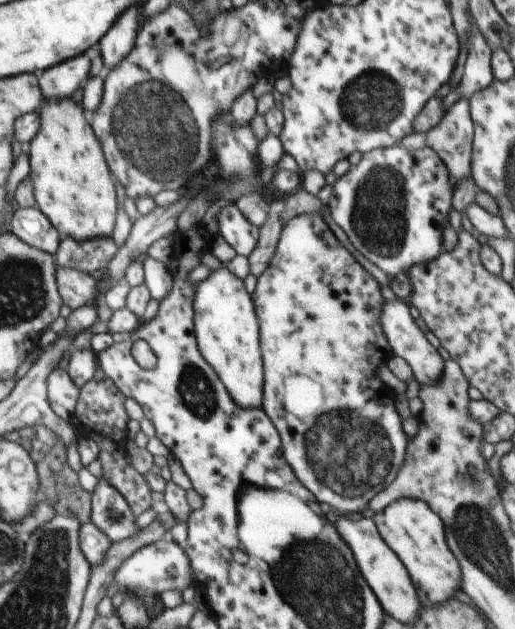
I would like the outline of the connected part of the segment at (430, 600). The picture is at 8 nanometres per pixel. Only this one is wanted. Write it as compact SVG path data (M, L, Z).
M398 499L387 505L382 511L373 513L372 517L380 537L406 567L412 579L418 601L426 603L424 607L440 605L461 589L460 565L448 548L442 519L424 501L420 499Z

